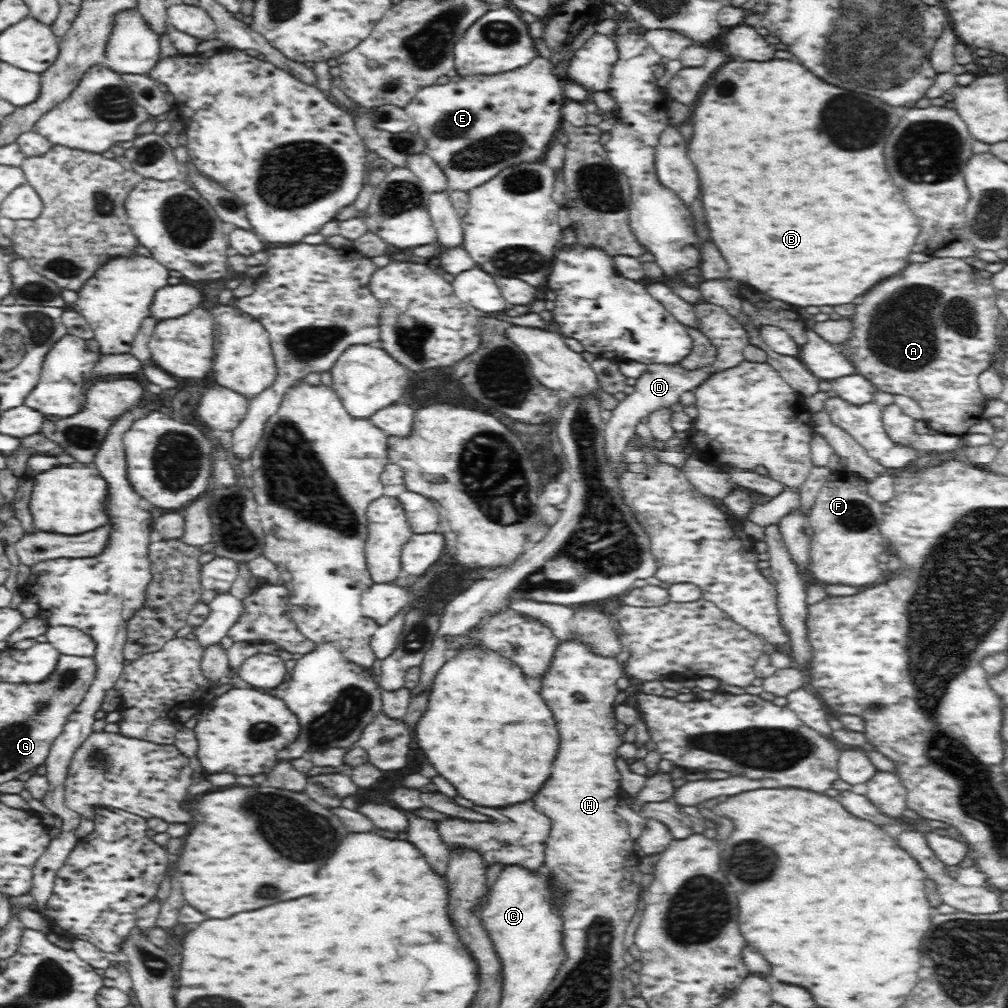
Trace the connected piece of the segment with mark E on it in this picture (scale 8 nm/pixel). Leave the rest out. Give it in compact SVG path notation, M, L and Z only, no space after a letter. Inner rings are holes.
M537 56L534 60L530 61L530 64L524 66L524 68L518 68L518 70L512 70L512 72L494 73L492 76L468 76L468 78L454 76L454 78L450 78L448 84L436 84L434 88L428 88L428 86L426 86L421 88L422 92L418 90L418 94L414 96L414 100L410 100L405 106L405 111L413 120L413 124L418 126L419 135L424 139L424 143L426 143L425 153L430 156L434 162L438 163L438 166L444 171L449 191L469 191L471 188L488 182L490 178L494 178L494 176L496 176L500 170L504 170L506 166L520 164L520 162L534 163L536 160L540 160L542 156L545 156L550 142L555 138L554 134L560 130L560 108L562 108L562 104L565 103L563 83L560 83L560 78L554 76L550 70L552 70L552 63L548 62L547 58Z

